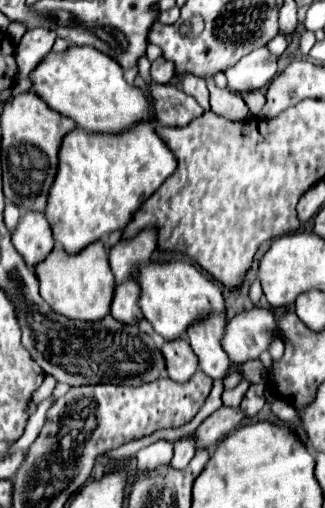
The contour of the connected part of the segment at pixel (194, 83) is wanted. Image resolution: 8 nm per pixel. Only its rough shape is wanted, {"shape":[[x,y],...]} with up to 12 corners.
{"shape":[[186,76],[180,80],[188,96],[210,110],[210,92],[202,78]]}

